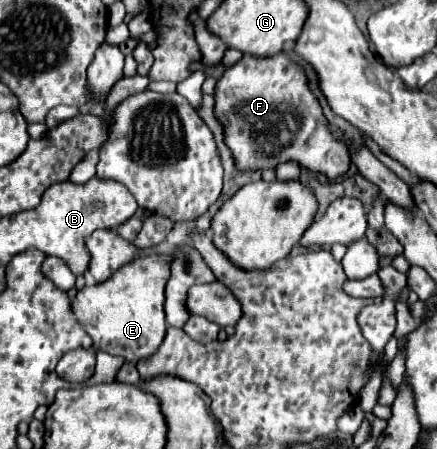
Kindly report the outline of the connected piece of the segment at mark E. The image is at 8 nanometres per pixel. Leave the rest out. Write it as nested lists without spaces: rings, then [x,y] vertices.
[[[172,256],[134,258],[106,282],[78,290],[70,306],[98,350],[122,356],[126,362],[134,364],[156,352],[166,334],[164,286],[168,282],[168,260],[172,260]]]

